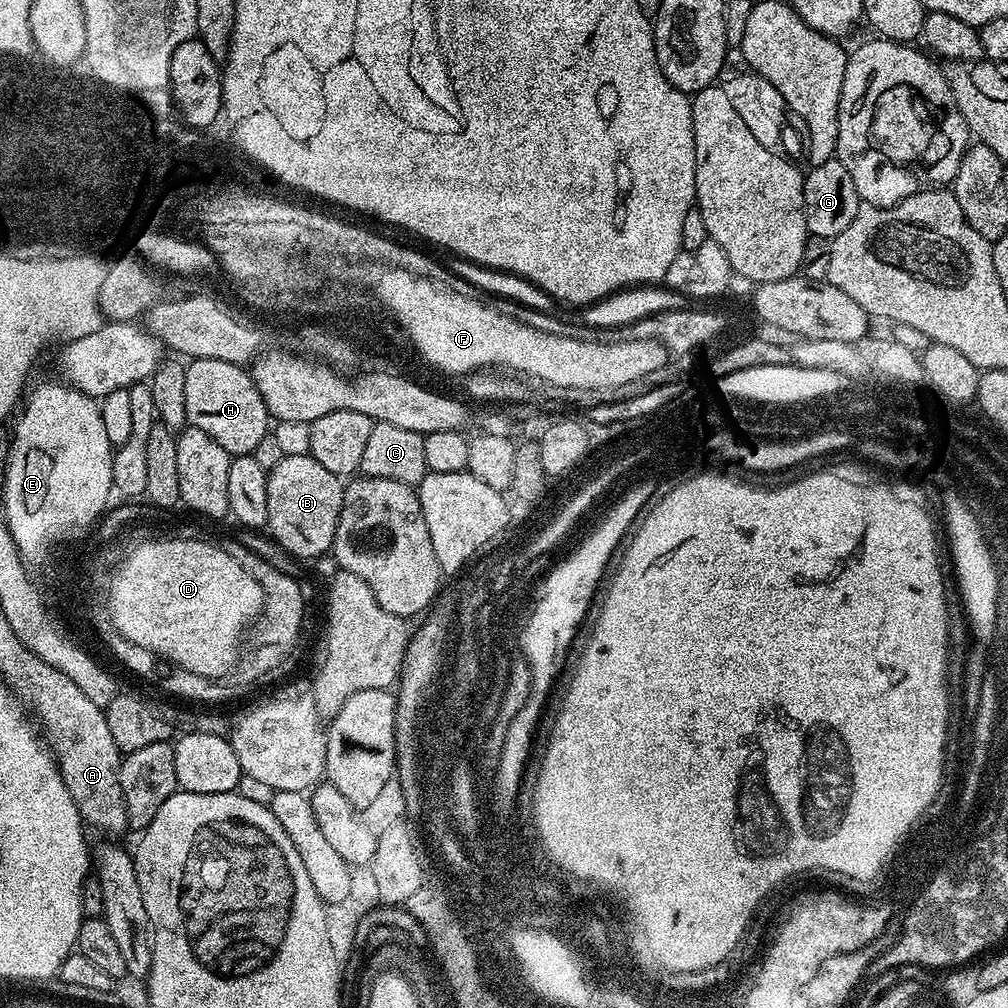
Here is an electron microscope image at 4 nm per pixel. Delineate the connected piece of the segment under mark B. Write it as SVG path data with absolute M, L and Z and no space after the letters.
M288 455L279 460L277 466L269 469L267 480L267 529L279 546L298 558L315 560L325 555L332 546L341 508L344 505L343 479L322 466L317 459L306 455Z

